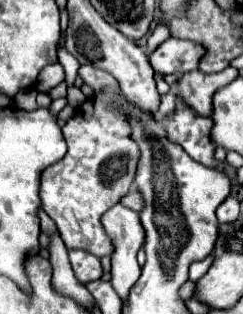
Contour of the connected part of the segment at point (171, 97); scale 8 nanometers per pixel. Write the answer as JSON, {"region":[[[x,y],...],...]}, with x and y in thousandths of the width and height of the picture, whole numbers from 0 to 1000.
{"region":[[[700,290],[700,296],[683,296],[683,303],[663,309],[658,373],[708,360],[716,347],[724,347],[724,303]]]}

